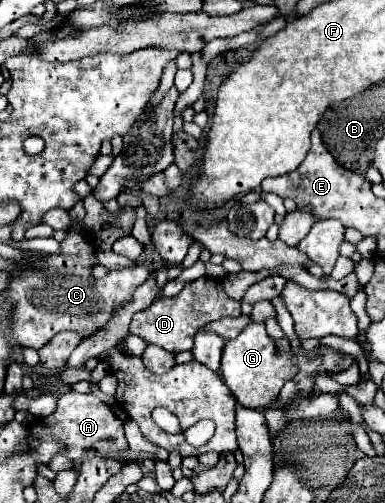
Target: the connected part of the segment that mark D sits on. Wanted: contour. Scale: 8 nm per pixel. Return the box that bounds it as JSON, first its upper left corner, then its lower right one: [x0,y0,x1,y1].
[129,277,241,353]

